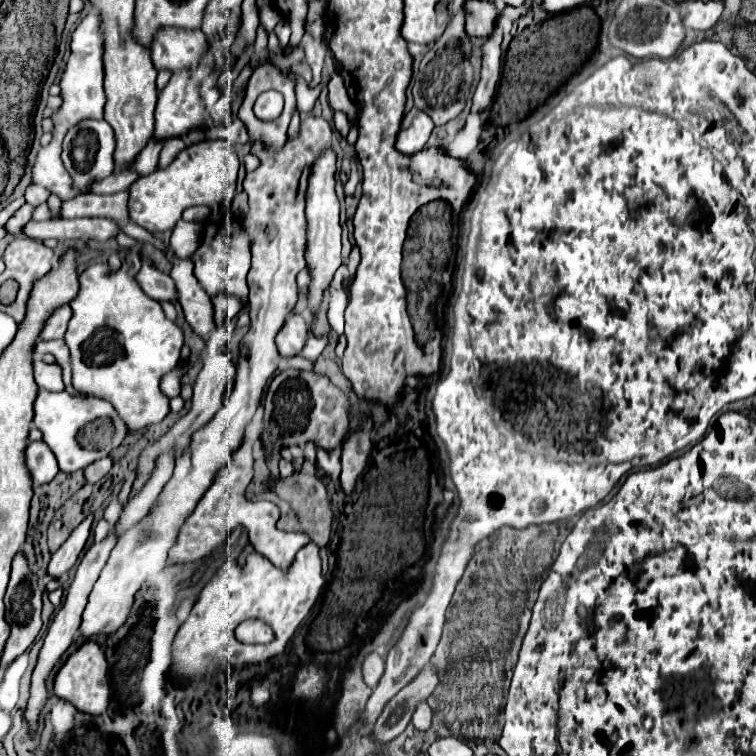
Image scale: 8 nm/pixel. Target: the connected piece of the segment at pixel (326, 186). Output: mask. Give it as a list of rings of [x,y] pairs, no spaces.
[[[326,148],[310,168],[310,178],[308,178],[308,192],[306,192],[306,234],[308,234],[308,244],[306,244],[306,264],[310,272],[310,286],[308,286],[308,312],[310,316],[316,314],[316,310],[322,304],[324,290],[328,288],[334,272],[342,264],[340,256],[340,202],[334,192],[336,180],[336,152],[332,148]]]

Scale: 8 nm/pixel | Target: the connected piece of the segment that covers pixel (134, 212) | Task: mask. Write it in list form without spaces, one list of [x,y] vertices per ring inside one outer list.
[[[202,140],[196,142],[192,146],[186,146],[172,164],[168,164],[168,168],[158,168],[156,172],[138,178],[129,188],[128,216],[134,224],[142,226],[144,230],[156,234],[156,232],[166,232],[172,230],[176,226],[176,222],[182,218],[182,212],[190,206],[220,206],[222,210],[229,210],[232,199],[236,192],[236,180],[238,178],[238,168],[240,168],[240,160],[234,152],[234,148],[230,146],[228,140]]]

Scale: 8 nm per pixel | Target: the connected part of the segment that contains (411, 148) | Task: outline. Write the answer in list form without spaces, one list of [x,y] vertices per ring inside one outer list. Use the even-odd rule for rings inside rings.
[[[412,108],[400,124],[400,132],[396,138],[396,150],[406,156],[412,156],[412,154],[424,150],[432,128],[434,128],[432,118],[428,114],[424,114],[422,110]]]

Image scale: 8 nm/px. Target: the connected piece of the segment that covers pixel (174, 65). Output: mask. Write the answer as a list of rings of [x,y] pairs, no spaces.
[[[160,28],[152,40],[152,62],[154,66],[160,68],[170,68],[172,72],[182,70],[182,68],[194,68],[202,54],[206,50],[206,36],[202,30],[184,30],[184,28]]]

